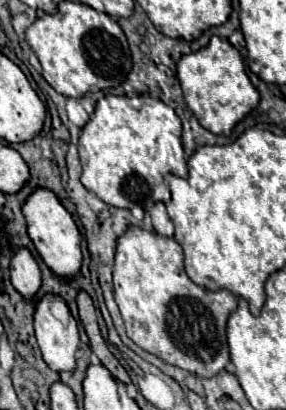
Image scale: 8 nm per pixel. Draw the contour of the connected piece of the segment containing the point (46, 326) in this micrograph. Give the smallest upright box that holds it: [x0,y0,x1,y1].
[34,293,80,373]

